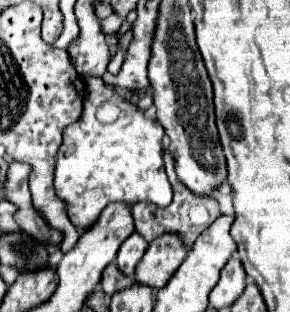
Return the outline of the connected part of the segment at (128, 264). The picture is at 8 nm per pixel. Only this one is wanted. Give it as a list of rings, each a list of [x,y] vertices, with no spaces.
[[[133,232],[119,248],[117,252],[117,266],[125,276],[133,276],[137,262],[143,258],[147,250],[147,240],[143,236],[137,236],[137,232]]]

